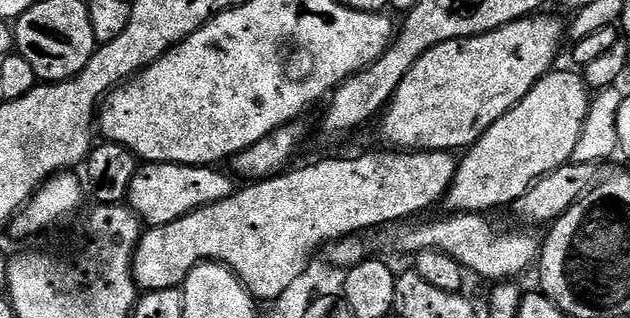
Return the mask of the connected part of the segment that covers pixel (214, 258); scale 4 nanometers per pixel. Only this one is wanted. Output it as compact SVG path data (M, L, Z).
M385 150L379 156L354 156L351 160L318 160L299 172L283 171L268 180L247 183L228 198L176 218L164 226L147 227L134 251L134 282L143 293L178 288L198 264L227 264L255 301L273 302L300 274L320 250L334 240L369 233L369 228L418 218L433 204L441 205L452 186L459 157L449 152Z

